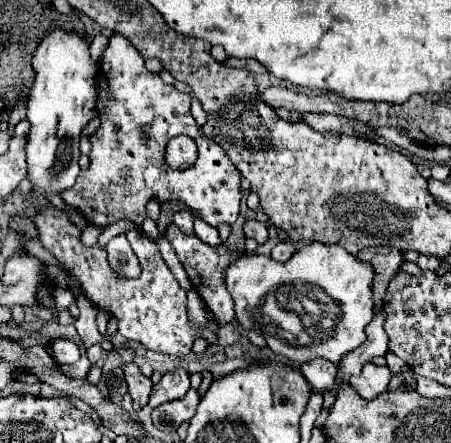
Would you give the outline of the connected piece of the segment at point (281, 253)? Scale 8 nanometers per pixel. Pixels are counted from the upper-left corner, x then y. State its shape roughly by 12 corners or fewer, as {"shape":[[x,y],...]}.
{"shape":[[278,242],[272,258],[286,262],[296,252],[292,242]]}

